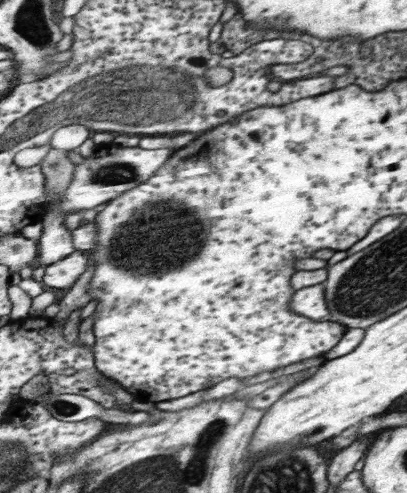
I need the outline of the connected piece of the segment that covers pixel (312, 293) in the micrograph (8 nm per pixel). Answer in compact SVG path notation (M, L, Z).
M322 284L310 285L295 291L289 303L292 310L304 318L323 322L330 318L330 311L324 301L324 287Z

